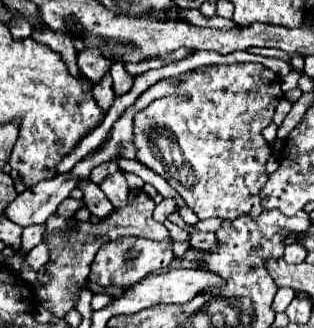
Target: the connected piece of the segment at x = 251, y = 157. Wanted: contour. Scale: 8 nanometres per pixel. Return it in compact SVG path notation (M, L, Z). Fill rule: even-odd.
M245 62L245 64L229 64L229 66L203 66L203 68L197 68L193 74L187 74L179 80L179 86L175 88L173 94L169 96L163 96L159 100L153 100L147 108L139 110L133 118L133 144L137 146L137 160L141 164L145 164L147 168L151 168L155 174L163 176L177 192L179 196L185 200L185 204L199 216L199 220L205 220L205 218L211 218L211 216L217 216L221 220L235 220L237 216L241 214L249 214L249 216L259 216L261 214L261 200L259 200L259 192L267 180L267 174L265 174L265 162L267 158L271 156L271 146L269 142L261 136L261 130L265 126L271 124L273 120L273 112L275 112L275 106L279 104L279 100L283 98L283 92L281 92L281 80L275 72L271 72L269 68L265 68L263 64L251 64L251 62ZM175 138L177 138L177 144L179 144L179 150L183 154L183 164L175 164Z

